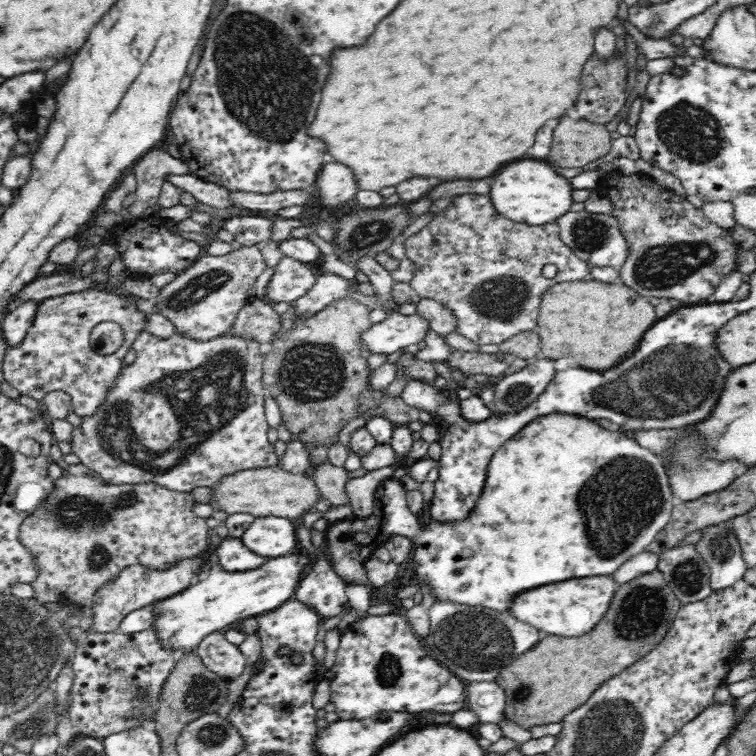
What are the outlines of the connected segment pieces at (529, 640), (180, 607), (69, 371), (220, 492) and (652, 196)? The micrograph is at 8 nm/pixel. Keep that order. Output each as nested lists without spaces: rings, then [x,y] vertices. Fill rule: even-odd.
[[[440,599],[427,611],[429,633],[423,638],[427,656],[445,666],[465,683],[494,681],[502,668],[540,640],[540,630],[514,618],[507,611],[496,611],[480,605],[466,606]]]
[[[306,553],[290,554],[272,559],[258,570],[244,572],[228,572],[222,570],[220,564],[212,566],[205,577],[185,587],[178,594],[155,601],[151,605],[153,619],[149,628],[153,628],[157,642],[164,650],[176,652],[178,657],[195,652],[208,634],[224,631],[243,619],[280,607],[294,594],[303,570],[307,569],[307,564],[313,560],[314,558]]]
[[[103,287],[48,298],[38,304],[25,340],[17,348],[6,350],[3,361],[5,381],[20,394],[34,399],[42,398],[47,392],[61,390],[73,400],[76,415],[90,416],[103,401],[107,386],[111,385],[120,367],[125,364],[124,357],[142,332],[145,316],[134,311],[129,296]],[[106,321],[120,325],[124,330],[124,342],[115,354],[99,356],[92,351],[89,337],[95,326]]]
[[[277,464],[268,468],[248,469],[224,475],[209,489],[211,498],[207,505],[216,512],[220,510],[228,515],[246,513],[258,518],[276,515],[295,521],[299,521],[308,508],[321,498],[310,473],[290,473],[282,470]]]
[[[617,171],[600,177],[596,193],[608,200],[609,215],[619,224],[619,231],[627,244],[625,259],[617,267],[620,282],[636,290],[640,297],[672,298],[682,304],[704,304],[720,286],[720,282],[734,271],[736,244],[726,229],[710,222],[701,208],[696,208],[688,199],[681,199],[666,189],[661,189],[654,179],[636,171],[624,174]]]

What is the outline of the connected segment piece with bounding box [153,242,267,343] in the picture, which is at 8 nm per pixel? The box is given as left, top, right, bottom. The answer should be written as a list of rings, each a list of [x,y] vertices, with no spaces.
[[[262,242],[250,246],[242,245],[224,256],[202,254],[192,266],[181,271],[173,282],[160,289],[160,294],[153,300],[156,314],[166,318],[175,328],[175,334],[184,339],[206,343],[228,334],[240,312],[253,300],[252,290],[266,270],[267,264],[260,250],[261,245]]]

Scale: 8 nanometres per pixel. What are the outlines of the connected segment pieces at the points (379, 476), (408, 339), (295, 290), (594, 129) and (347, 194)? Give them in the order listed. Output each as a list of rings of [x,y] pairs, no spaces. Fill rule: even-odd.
[[[384,466],[357,478],[349,478],[344,483],[344,494],[348,497],[354,515],[366,517],[372,512],[373,492],[378,483],[396,476],[394,467]]]
[[[396,312],[392,317],[372,324],[362,333],[360,349],[370,355],[387,357],[410,345],[421,344],[428,329],[428,323],[420,315],[402,316]]]
[[[284,256],[275,267],[276,273],[266,293],[272,301],[294,302],[304,297],[316,283],[317,277],[311,271],[311,264]]]
[[[564,116],[552,136],[550,160],[562,168],[581,168],[606,156],[613,139],[603,124]]]
[[[332,162],[323,164],[315,174],[314,189],[317,194],[317,206],[328,210],[350,202],[358,191],[352,172],[346,166]]]

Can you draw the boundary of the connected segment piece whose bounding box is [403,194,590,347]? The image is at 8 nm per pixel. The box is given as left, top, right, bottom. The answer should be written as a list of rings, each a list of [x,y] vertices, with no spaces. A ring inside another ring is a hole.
[[[461,194],[455,197],[452,196],[450,204],[446,208],[439,213],[436,213],[418,233],[403,242],[403,245],[405,246],[405,255],[414,267],[413,278],[409,283],[410,287],[412,287],[421,299],[430,298],[430,300],[436,301],[438,305],[442,305],[448,313],[452,313],[454,319],[456,319],[455,332],[472,341],[475,345],[478,345],[478,347],[485,345],[496,347],[498,344],[508,341],[516,333],[522,333],[527,330],[532,331],[532,328],[537,326],[539,308],[543,301],[544,294],[546,294],[550,287],[555,286],[556,283],[588,279],[590,276],[589,265],[583,260],[581,261],[559,237],[558,222],[546,223],[543,225],[527,225],[526,223],[512,222],[511,220],[500,216],[496,210],[494,210],[494,207],[490,202],[491,200],[488,200],[488,196],[480,196],[480,194]],[[546,264],[555,264],[558,267],[558,275],[556,278],[544,278],[542,275],[542,268],[544,268]]]

